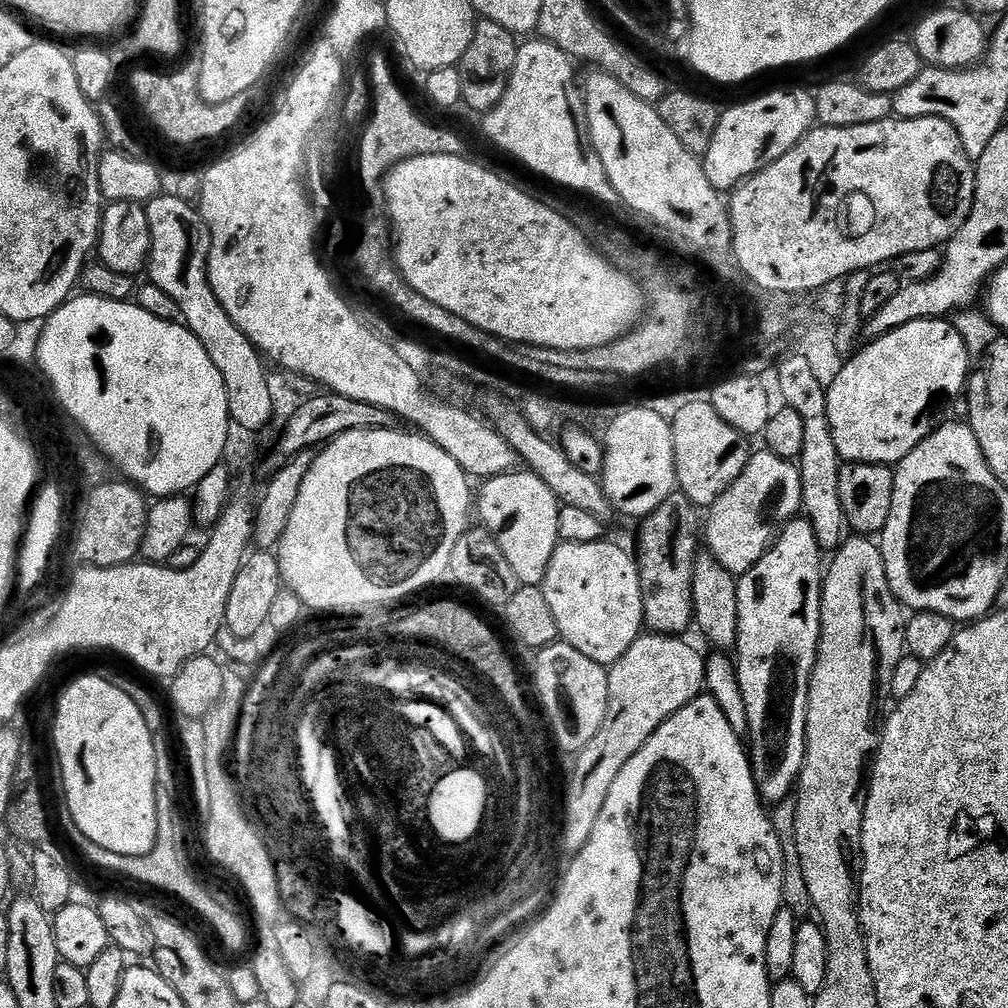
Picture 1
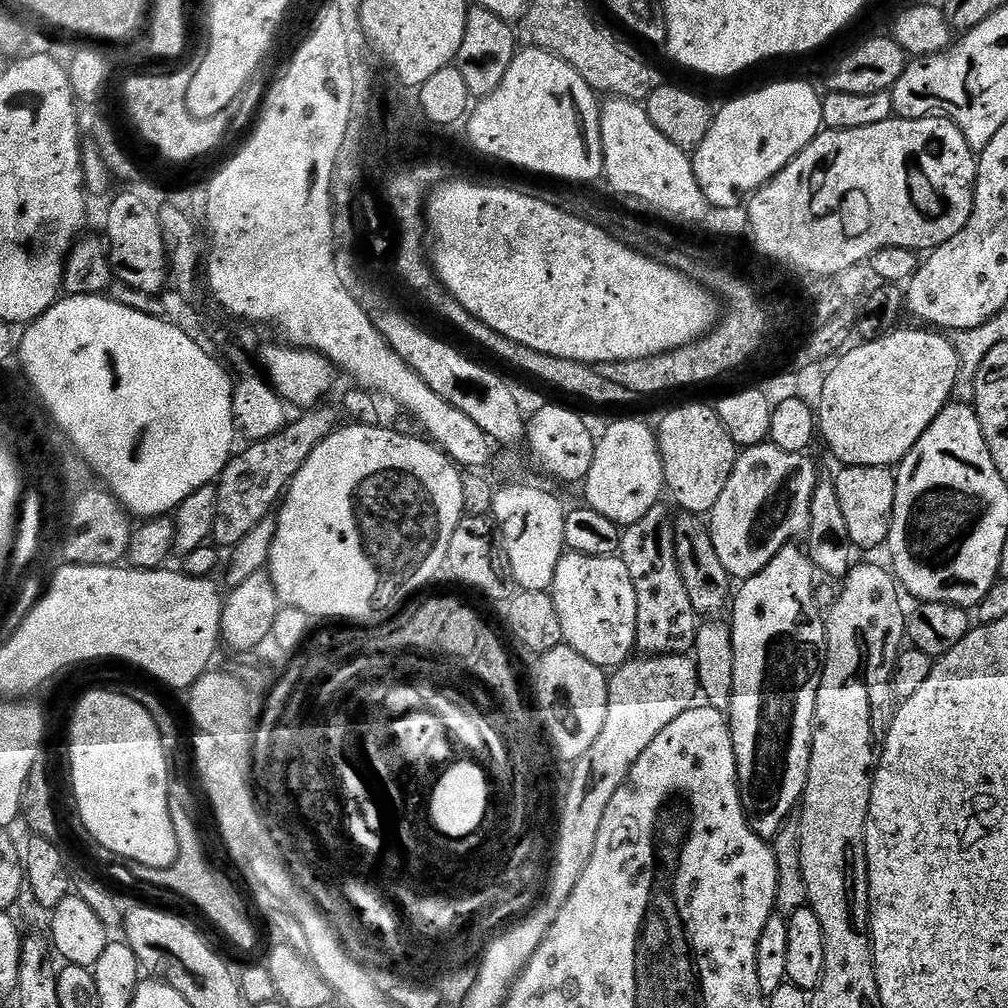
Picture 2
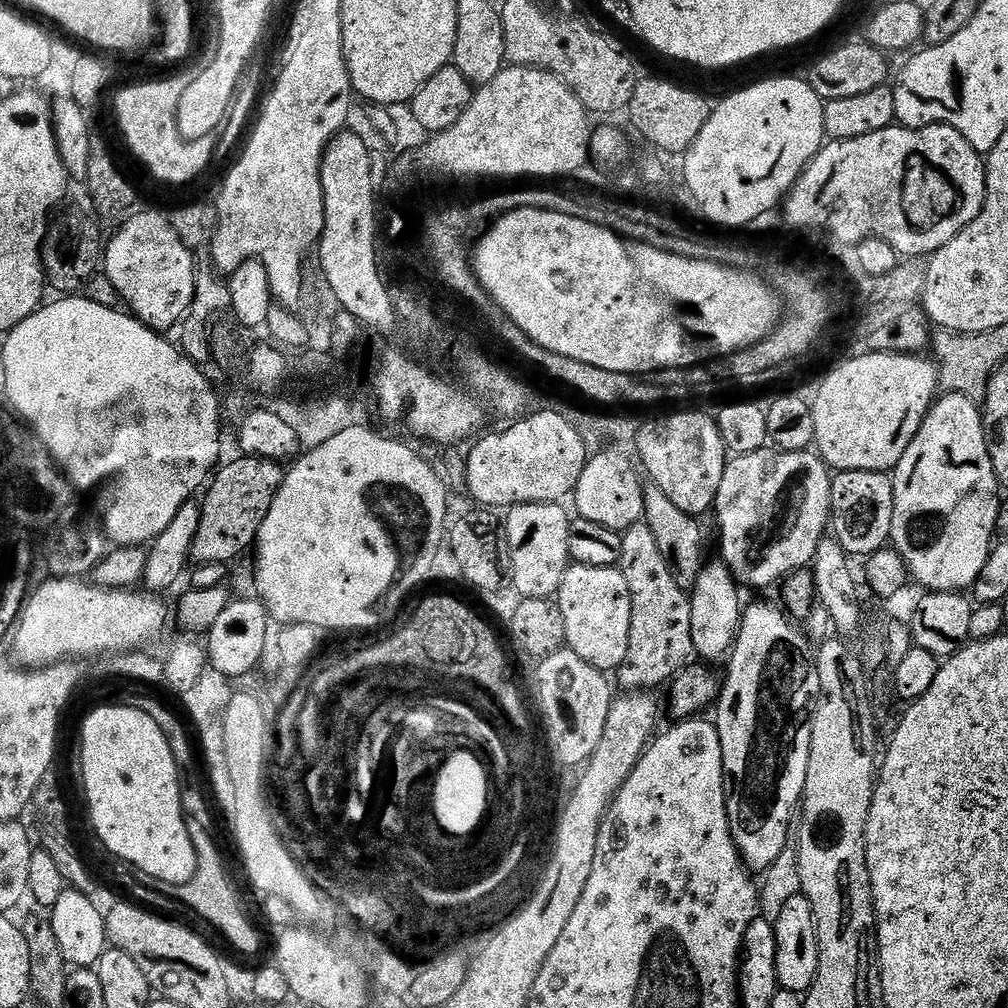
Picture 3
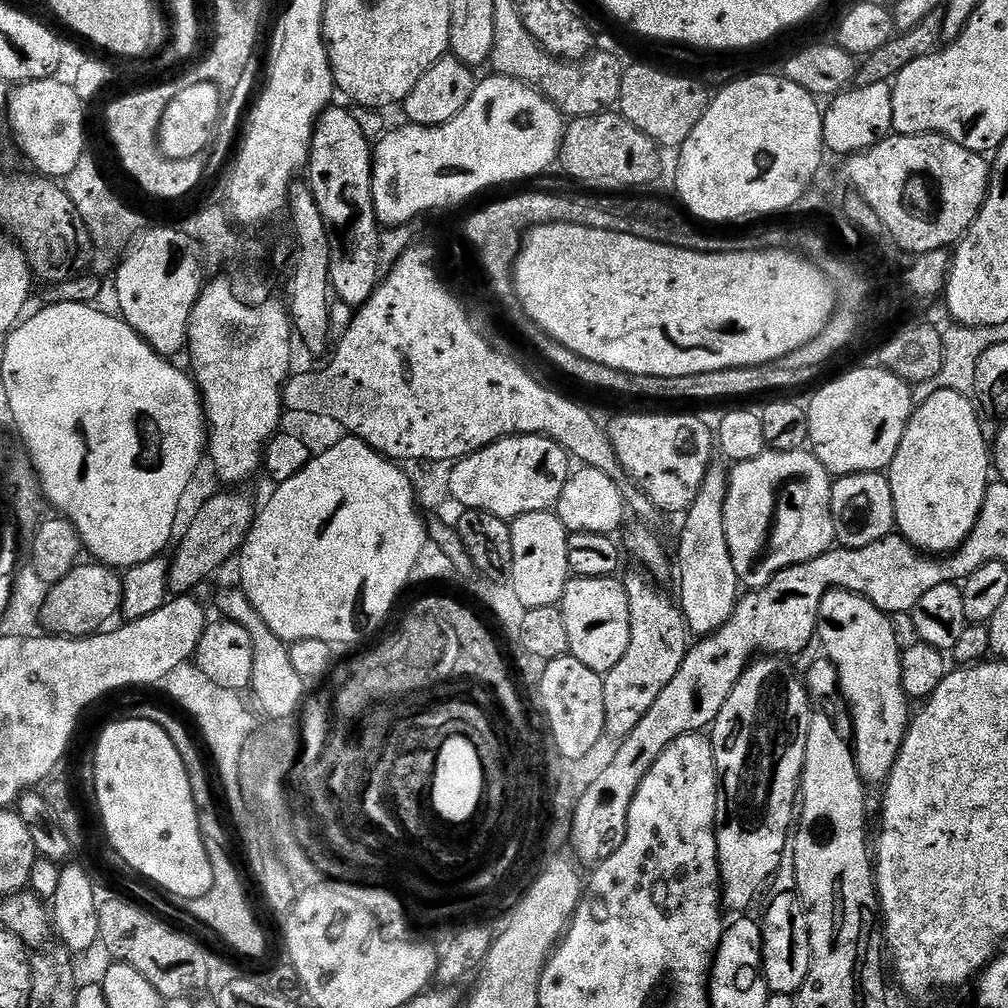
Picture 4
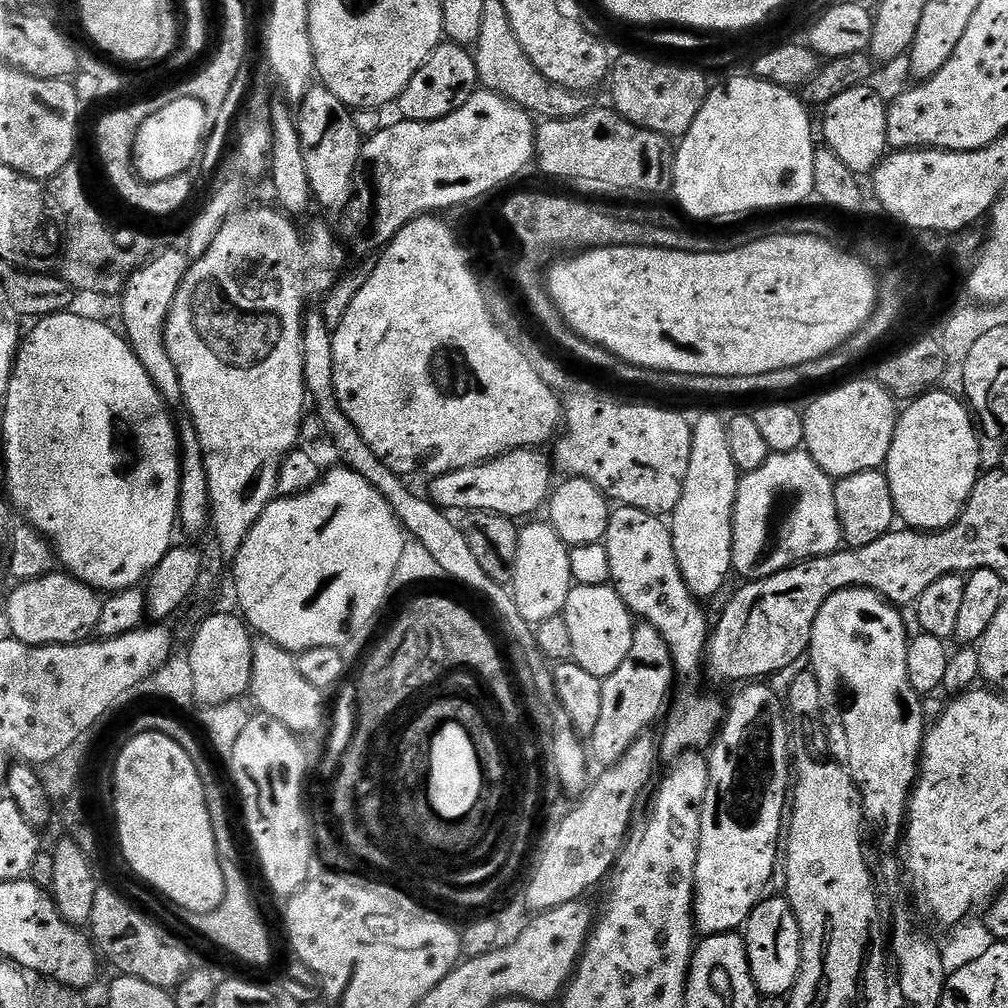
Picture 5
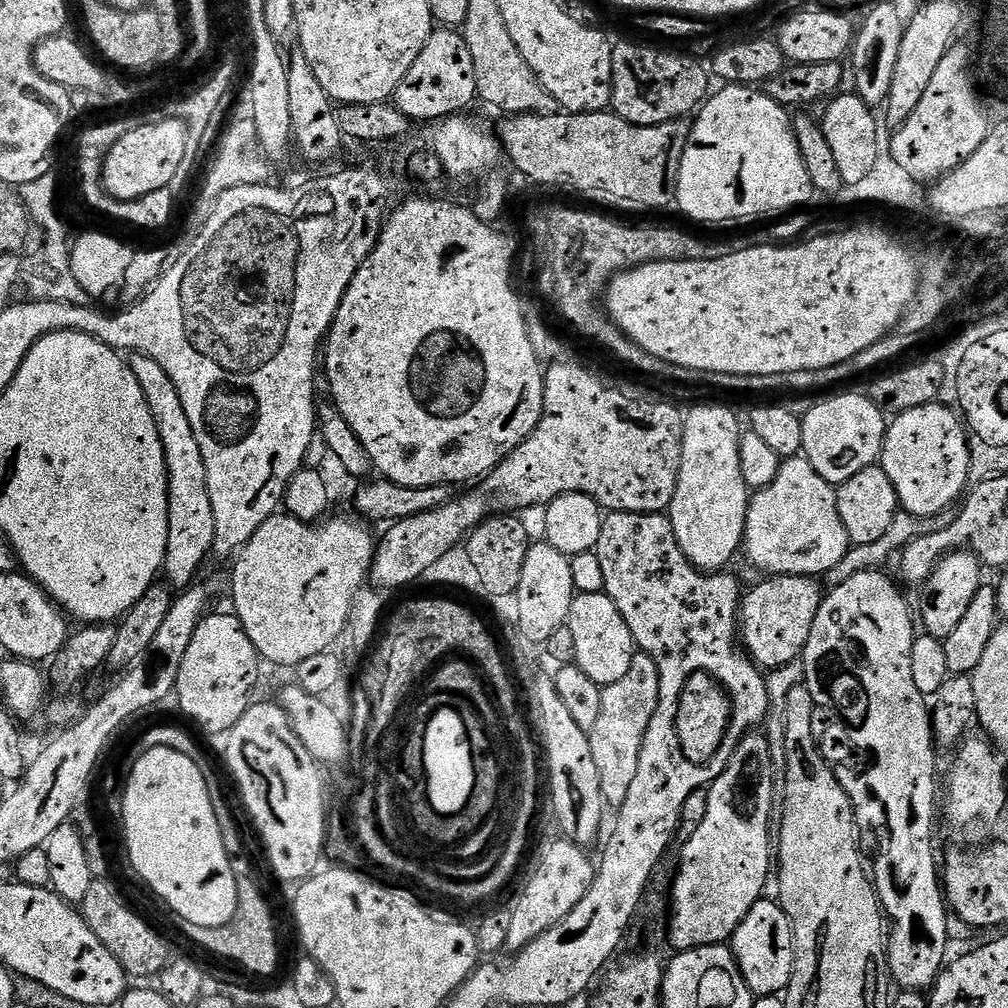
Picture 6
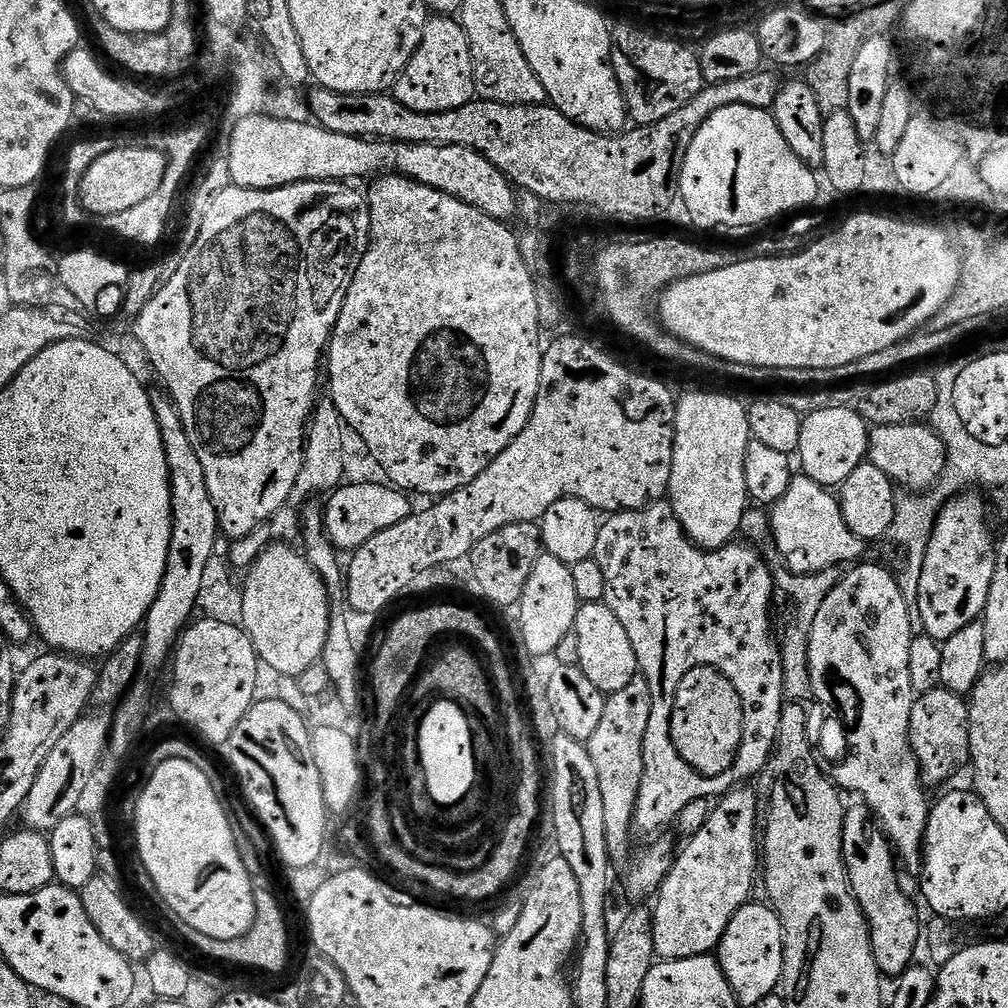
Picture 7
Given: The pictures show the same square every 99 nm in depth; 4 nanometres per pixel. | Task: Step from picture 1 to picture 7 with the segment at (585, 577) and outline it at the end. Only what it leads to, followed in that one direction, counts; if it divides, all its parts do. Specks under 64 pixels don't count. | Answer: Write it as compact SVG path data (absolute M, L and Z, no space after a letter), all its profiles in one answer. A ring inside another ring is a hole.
M603 602L598 604L581 603L574 635L578 638L578 658L580 668L598 686L598 690L611 694L623 690L637 676L636 655L634 646L630 646L630 638L622 622L618 622L614 610L610 610Z

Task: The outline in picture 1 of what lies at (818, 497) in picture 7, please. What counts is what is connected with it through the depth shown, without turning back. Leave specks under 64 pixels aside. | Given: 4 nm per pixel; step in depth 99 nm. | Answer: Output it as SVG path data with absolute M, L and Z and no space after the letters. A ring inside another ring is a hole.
M767 450L753 451L750 462L746 470L714 502L712 507L706 512L706 548L714 559L733 574L743 574L749 572L751 568L760 561L767 553L769 548L776 543L781 532L784 531L785 524L797 519L802 512L802 478L800 477L799 467L791 460L778 458L778 454Z

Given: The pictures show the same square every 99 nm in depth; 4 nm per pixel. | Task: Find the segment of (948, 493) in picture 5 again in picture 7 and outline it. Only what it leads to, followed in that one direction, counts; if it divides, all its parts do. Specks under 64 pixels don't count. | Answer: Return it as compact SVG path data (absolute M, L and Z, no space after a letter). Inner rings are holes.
M924 422L902 426L875 426L868 434L867 459L901 489L923 493L943 474L947 450L940 435Z

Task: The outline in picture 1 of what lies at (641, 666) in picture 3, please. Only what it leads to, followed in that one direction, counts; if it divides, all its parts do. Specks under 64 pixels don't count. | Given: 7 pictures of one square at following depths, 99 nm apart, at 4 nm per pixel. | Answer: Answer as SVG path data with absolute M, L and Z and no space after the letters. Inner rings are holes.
M679 490L673 492L658 510L643 517L640 528L640 541L634 547L634 559L640 569L640 585L642 586L642 602L644 603L644 626L649 633L657 636L683 637L684 631L694 624L692 604L692 579L696 557L702 548L702 512L686 494Z

